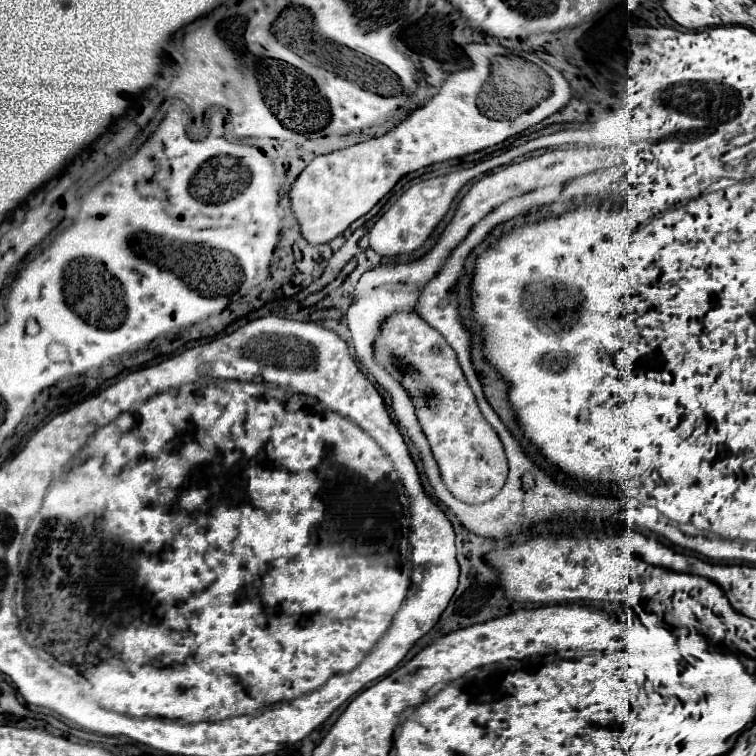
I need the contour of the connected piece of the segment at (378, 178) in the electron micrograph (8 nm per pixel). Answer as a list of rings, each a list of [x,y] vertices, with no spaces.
[[[470,43],[464,51],[474,65],[470,69],[450,73],[440,91],[424,107],[412,111],[402,123],[382,137],[314,157],[312,163],[296,177],[290,189],[290,205],[300,225],[300,233],[310,245],[328,243],[344,233],[356,219],[366,215],[402,175],[502,143],[504,139],[560,111],[572,97],[572,87],[562,71],[546,63],[544,71],[550,75],[550,95],[546,95],[538,107],[530,107],[530,111],[522,111],[522,115],[512,115],[514,119],[490,119],[490,115],[478,107],[478,95],[490,77],[490,61],[498,55],[498,45]]]

